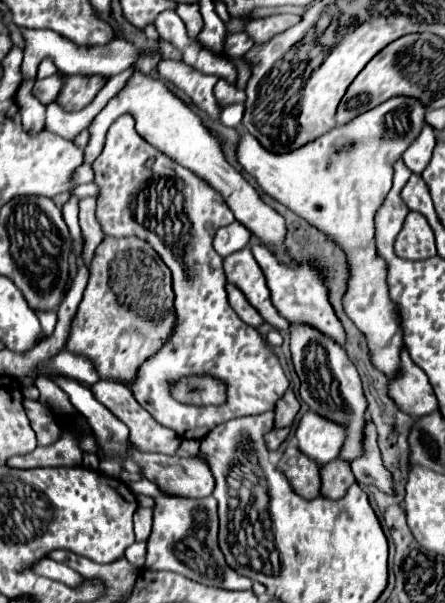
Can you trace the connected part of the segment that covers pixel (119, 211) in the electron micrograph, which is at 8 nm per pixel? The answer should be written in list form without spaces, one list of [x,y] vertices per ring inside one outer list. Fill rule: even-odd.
[[[122,114],[114,124],[108,128],[108,140],[104,144],[102,154],[92,164],[96,172],[96,184],[100,188],[98,196],[98,210],[96,218],[108,236],[138,236],[146,240],[164,260],[164,264],[172,272],[172,290],[174,290],[174,312],[176,324],[174,330],[164,342],[164,346],[150,356],[140,368],[134,380],[122,382],[132,392],[134,398],[144,406],[154,420],[176,432],[180,438],[202,440],[212,428],[222,422],[240,416],[262,414],[274,410],[274,404],[282,398],[288,390],[288,376],[284,374],[278,356],[270,350],[266,340],[258,334],[256,328],[244,324],[236,312],[230,308],[226,298],[226,276],[222,270],[222,256],[216,254],[212,240],[218,228],[232,224],[234,214],[226,206],[224,198],[218,190],[214,190],[206,180],[194,176],[188,168],[182,168],[178,162],[150,146],[144,138],[138,136],[134,130],[134,120],[130,114]],[[186,376],[212,376],[226,384],[226,402],[222,406],[194,406],[194,404],[180,404],[172,398],[172,384]]]

